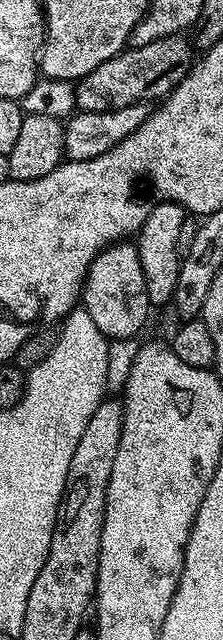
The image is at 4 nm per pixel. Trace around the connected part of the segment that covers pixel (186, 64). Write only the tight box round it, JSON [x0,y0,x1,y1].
[74,34,193,112]

